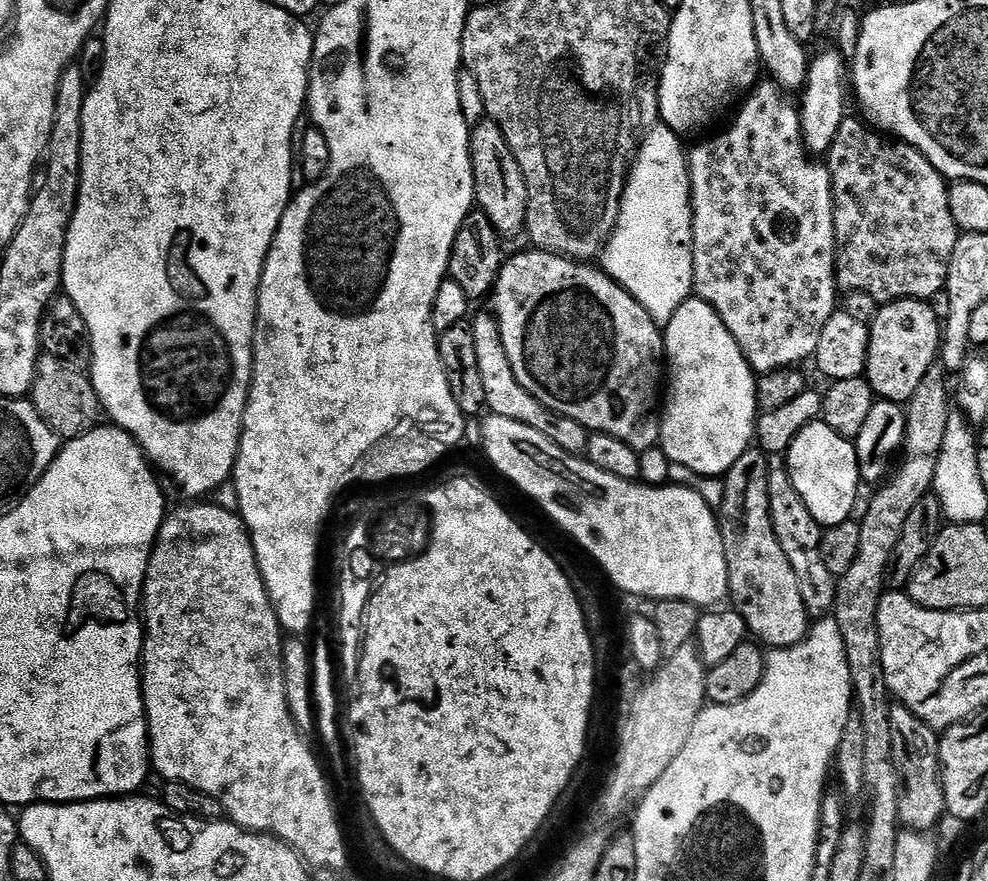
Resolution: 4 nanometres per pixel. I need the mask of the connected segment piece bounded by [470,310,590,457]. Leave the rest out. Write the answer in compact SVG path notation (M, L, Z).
M491 311L480 312L470 322L472 337L474 338L474 354L478 356L478 371L482 374L482 390L486 390L484 399L487 411L494 416L505 416L514 422L522 422L550 438L562 450L566 450L572 456L583 457L588 450L588 429L583 428L578 422L574 422L565 416L559 416L550 411L534 394L526 390L514 378L514 370L506 358L506 350L502 346L500 327L496 324L495 315Z

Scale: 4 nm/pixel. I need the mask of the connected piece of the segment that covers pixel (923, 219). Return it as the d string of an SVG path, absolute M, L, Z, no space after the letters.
M852 114L845 115L844 121L838 126L833 142L826 149L826 167L832 176L832 225L836 231L836 286L837 289L848 292L865 292L876 302L891 302L894 300L926 300L932 296L938 297L945 291L945 280L948 274L948 264L957 246L958 229L954 222L954 214L950 214L950 198L948 197L949 181L940 175L940 171L928 161L914 146L906 141L893 138L875 127L869 126L863 119L855 120Z

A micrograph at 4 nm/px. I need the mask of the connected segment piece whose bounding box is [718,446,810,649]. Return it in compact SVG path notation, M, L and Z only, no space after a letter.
M750 446L740 455L722 480L724 501L720 504L720 512L718 508L718 523L728 567L731 603L745 620L747 631L756 635L761 645L785 649L808 635L810 613L804 605L794 566L790 566L790 558L786 558L774 534L768 498L769 467L769 453L759 446Z

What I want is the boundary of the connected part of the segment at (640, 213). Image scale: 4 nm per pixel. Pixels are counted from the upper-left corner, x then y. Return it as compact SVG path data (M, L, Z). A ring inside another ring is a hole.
M656 122L656 125L650 128L643 133L626 173L620 205L614 213L614 223L602 244L602 267L610 278L617 280L643 306L655 324L663 326L672 317L674 310L678 310L678 306L694 292L692 184L688 178L686 148L680 145L681 137L663 122Z

